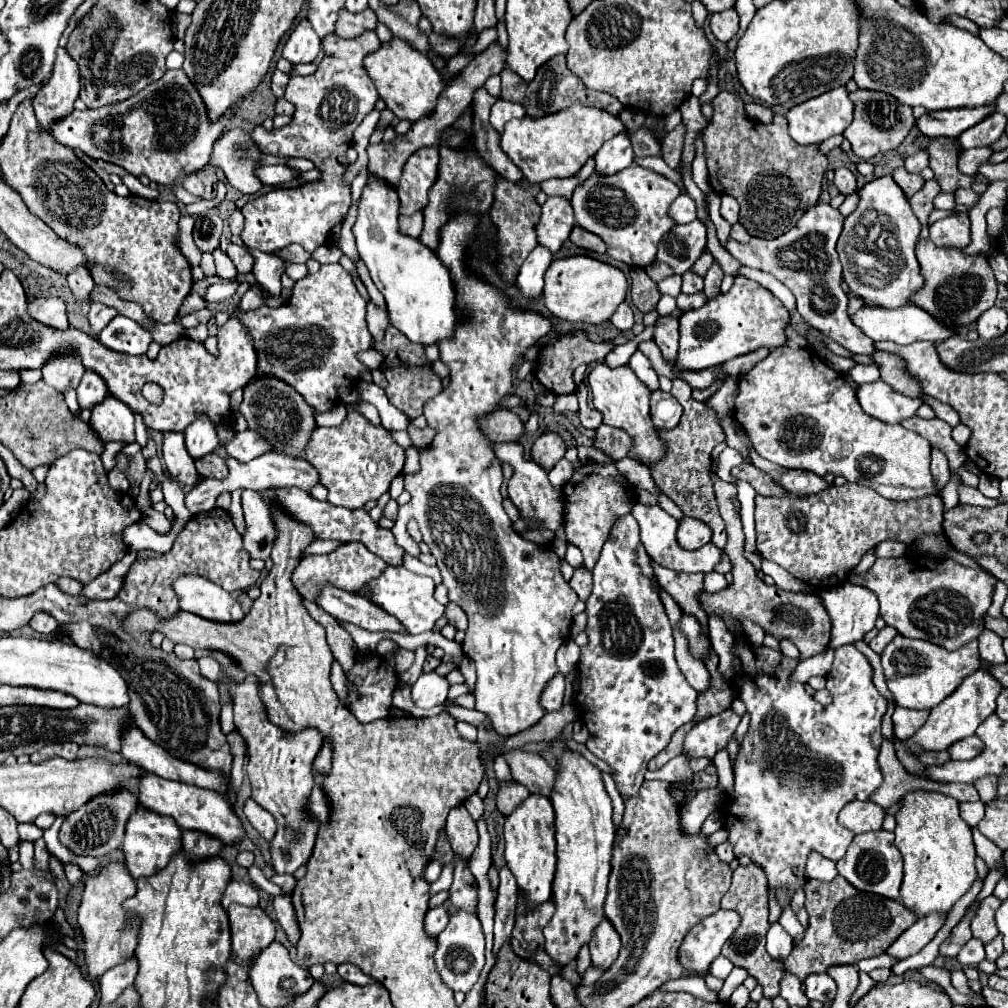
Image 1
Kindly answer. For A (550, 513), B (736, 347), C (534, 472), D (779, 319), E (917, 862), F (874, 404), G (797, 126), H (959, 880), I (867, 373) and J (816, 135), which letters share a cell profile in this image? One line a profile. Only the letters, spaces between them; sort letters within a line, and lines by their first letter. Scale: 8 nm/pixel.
A C
B D
E H
F
G J
I

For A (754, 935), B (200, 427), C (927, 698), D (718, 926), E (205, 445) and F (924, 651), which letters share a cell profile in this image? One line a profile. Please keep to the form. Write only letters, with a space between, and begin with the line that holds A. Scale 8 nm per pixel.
A
B E
C F
D

